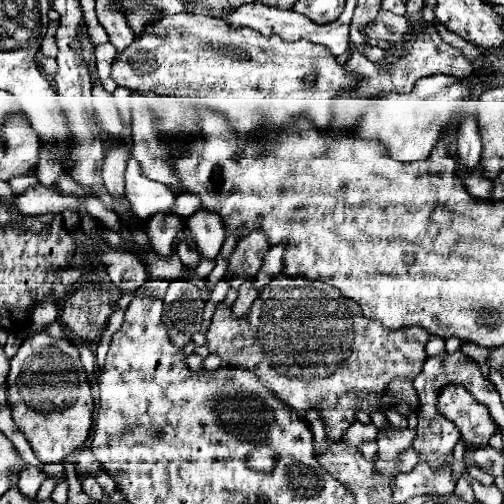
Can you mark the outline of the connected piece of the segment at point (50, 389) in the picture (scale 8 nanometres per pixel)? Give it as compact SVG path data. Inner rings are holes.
M46 332L34 334L34 338L28 338L12 358L8 382L12 418L38 460L62 462L84 444L92 428L94 402L78 348L72 342L50 338Z

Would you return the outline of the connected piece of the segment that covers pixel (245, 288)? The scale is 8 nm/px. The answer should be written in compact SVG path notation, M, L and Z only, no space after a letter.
M246 280L246 282L240 286L238 298L236 298L234 306L232 306L232 316L234 316L234 318L246 316L246 312L248 312L250 306L252 306L252 302L256 300L256 296L258 296L258 292L256 292L252 280Z

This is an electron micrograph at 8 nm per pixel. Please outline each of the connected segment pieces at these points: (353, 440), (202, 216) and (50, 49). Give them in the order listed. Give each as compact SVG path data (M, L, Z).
M354 422L344 434L342 440L348 442L350 446L358 446L364 440L376 440L376 426L374 424L362 424L362 422Z
M198 210L184 220L184 226L192 232L196 250L214 260L224 244L224 224L220 224L220 216L212 216L212 212Z
M50 22L50 30L48 30L48 34L46 34L44 42L42 42L42 54L52 56L52 58L58 54L58 46L54 42L54 32L56 32L56 22Z

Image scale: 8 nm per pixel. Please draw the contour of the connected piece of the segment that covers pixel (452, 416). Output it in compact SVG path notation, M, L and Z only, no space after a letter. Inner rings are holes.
M444 388L444 392L438 396L438 408L440 414L460 428L462 440L470 444L486 446L494 434L496 426L490 412L486 406L476 402L466 388Z

